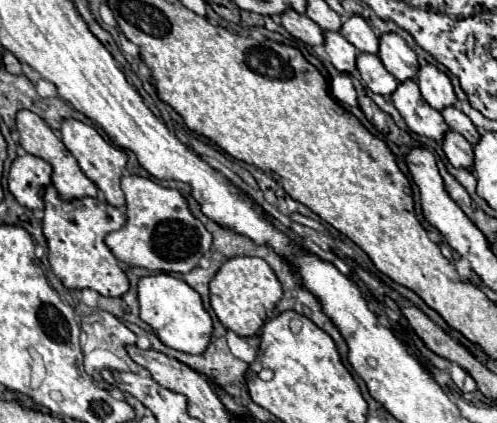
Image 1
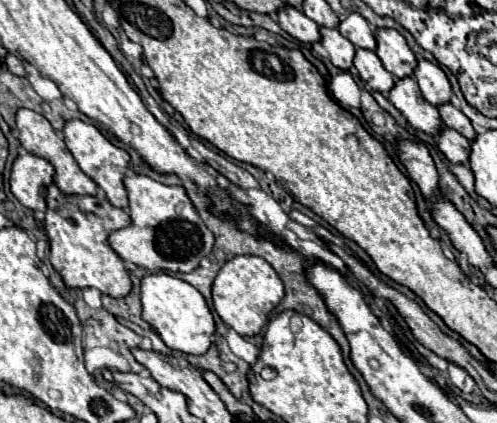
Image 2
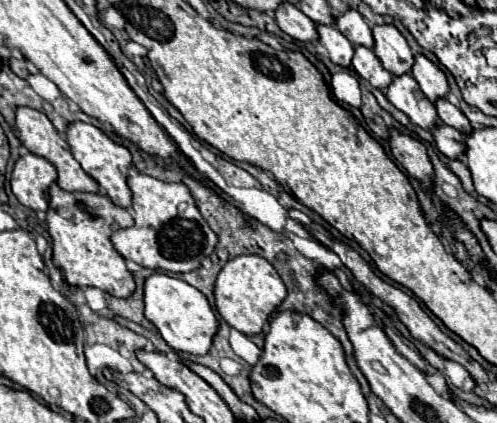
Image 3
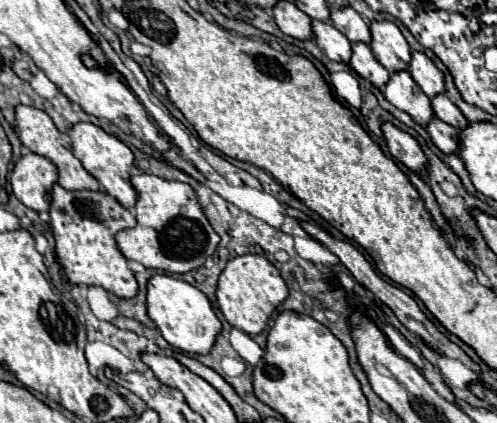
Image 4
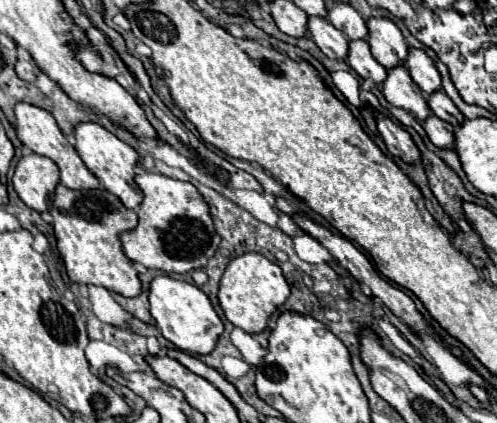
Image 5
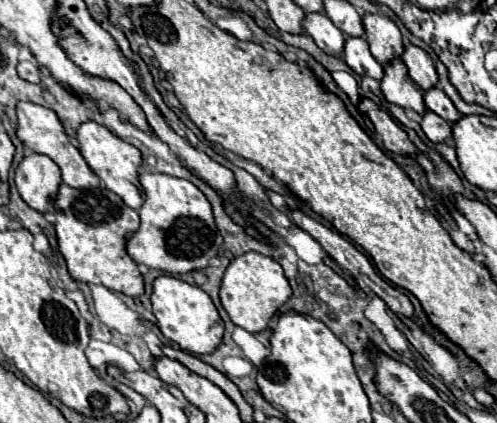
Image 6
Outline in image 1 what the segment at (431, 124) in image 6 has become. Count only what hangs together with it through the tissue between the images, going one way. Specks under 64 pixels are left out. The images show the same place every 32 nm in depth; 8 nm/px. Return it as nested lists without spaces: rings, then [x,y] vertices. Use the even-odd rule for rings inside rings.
[[[448,130],[442,138],[442,150],[448,156],[450,164],[456,168],[472,168],[472,144],[458,132]]]

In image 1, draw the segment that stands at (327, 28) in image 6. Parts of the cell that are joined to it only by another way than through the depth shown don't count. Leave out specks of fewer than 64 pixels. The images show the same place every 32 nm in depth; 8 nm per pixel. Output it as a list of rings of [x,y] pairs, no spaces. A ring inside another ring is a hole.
[[[324,30],[324,48],[336,70],[348,74],[356,70],[356,48],[340,32]]]

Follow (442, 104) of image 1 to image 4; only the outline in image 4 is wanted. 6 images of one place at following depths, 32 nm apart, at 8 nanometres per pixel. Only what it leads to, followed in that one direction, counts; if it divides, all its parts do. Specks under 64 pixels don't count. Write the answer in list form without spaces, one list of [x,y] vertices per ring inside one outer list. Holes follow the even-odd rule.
[[[418,50],[412,52],[412,60],[410,60],[408,70],[410,70],[414,82],[422,88],[422,92],[426,96],[432,98],[432,96],[444,92],[444,76],[424,52],[418,52]]]

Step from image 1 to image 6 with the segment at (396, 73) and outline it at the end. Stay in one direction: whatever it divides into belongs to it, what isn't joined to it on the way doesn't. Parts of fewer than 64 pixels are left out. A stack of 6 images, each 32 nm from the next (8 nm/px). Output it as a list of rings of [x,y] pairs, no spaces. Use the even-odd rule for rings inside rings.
[[[362,14],[362,24],[370,52],[372,56],[376,56],[376,60],[380,60],[380,64],[386,64],[388,60],[400,56],[400,52],[404,50],[402,34],[388,16]]]

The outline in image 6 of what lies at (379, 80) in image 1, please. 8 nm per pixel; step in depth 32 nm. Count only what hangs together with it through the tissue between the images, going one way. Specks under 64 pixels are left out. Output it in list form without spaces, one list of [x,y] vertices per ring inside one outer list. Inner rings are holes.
[[[346,36],[344,48],[342,48],[342,60],[348,64],[348,68],[360,76],[370,76],[374,80],[380,80],[384,74],[382,64],[370,54],[368,42],[364,38]]]

